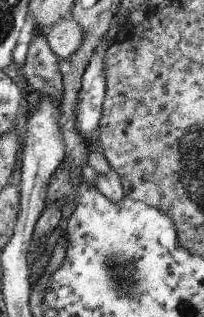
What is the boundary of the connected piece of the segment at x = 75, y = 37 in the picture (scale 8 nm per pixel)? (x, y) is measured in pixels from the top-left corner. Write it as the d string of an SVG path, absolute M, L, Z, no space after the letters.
M71 16L63 18L46 31L51 51L62 60L69 59L81 47L84 38L81 24Z

